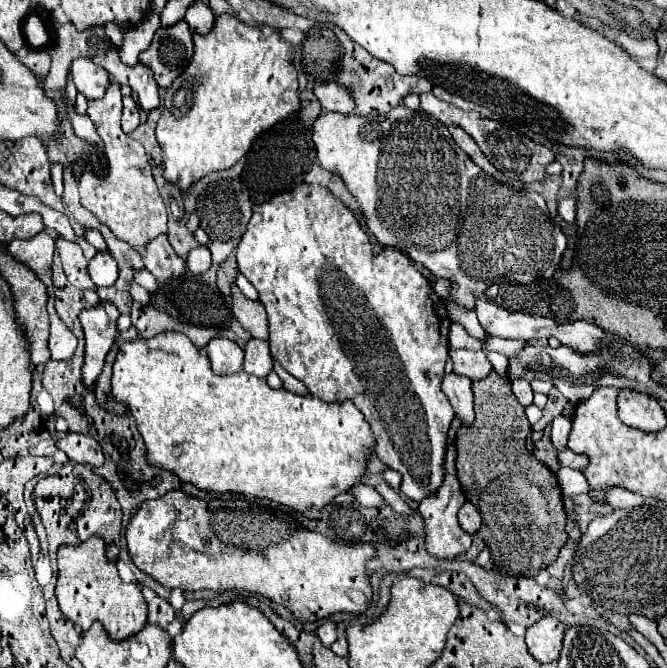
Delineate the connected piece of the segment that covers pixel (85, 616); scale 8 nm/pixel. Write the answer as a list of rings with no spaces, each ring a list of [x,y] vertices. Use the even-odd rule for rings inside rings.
[[[90,536],[78,546],[58,548],[56,598],[62,614],[86,632],[94,622],[102,622],[112,640],[126,640],[146,626],[146,602],[138,584],[126,584],[118,576],[116,564],[104,556],[104,542]]]

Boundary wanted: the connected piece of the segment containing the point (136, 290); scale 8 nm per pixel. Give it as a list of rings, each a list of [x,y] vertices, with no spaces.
[[[132,282],[132,284],[130,284],[130,294],[132,294],[132,298],[134,298],[136,302],[140,302],[140,304],[150,304],[150,292],[146,292],[140,284]]]

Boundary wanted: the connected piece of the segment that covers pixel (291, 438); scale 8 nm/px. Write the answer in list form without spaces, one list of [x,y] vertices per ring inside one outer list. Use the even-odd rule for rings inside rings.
[[[166,332],[166,334],[158,334],[150,340],[136,338],[132,342],[120,344],[116,360],[114,360],[114,368],[112,368],[112,396],[116,402],[126,404],[130,416],[136,420],[138,432],[142,434],[144,444],[146,444],[148,466],[168,470],[168,472],[176,474],[182,482],[190,482],[196,488],[206,490],[206,492],[234,492],[234,494],[244,494],[244,496],[268,498],[268,500],[274,500],[276,504],[288,506],[288,508],[304,514],[306,518],[316,518],[318,510],[322,510],[334,496],[348,492],[348,488],[354,486],[362,478],[362,474],[366,472],[366,456],[372,454],[372,446],[374,446],[374,436],[370,432],[368,422],[364,420],[362,412],[350,400],[346,400],[344,404],[338,404],[338,402],[328,404],[314,396],[298,396],[288,390],[274,390],[266,384],[266,380],[256,378],[246,372],[236,372],[234,376],[216,376],[210,370],[210,360],[208,360],[206,352],[196,348],[188,340],[188,336],[182,332]]]

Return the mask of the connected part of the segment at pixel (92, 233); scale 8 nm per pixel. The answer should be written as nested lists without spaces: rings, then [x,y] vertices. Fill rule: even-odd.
[[[86,228],[84,232],[86,232],[86,240],[88,240],[92,246],[96,246],[98,250],[106,250],[106,242],[104,242],[104,238],[102,238],[102,234],[100,234],[98,230]]]

